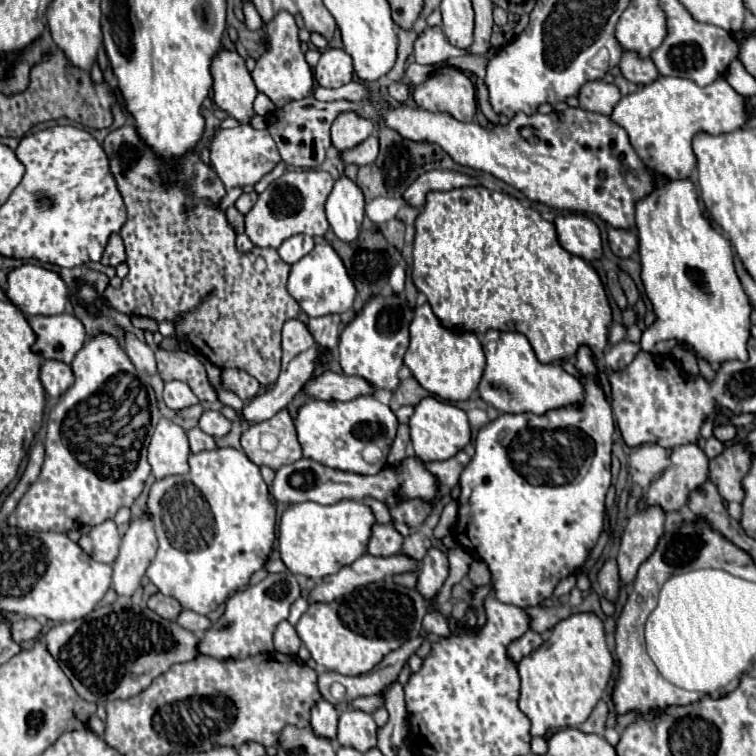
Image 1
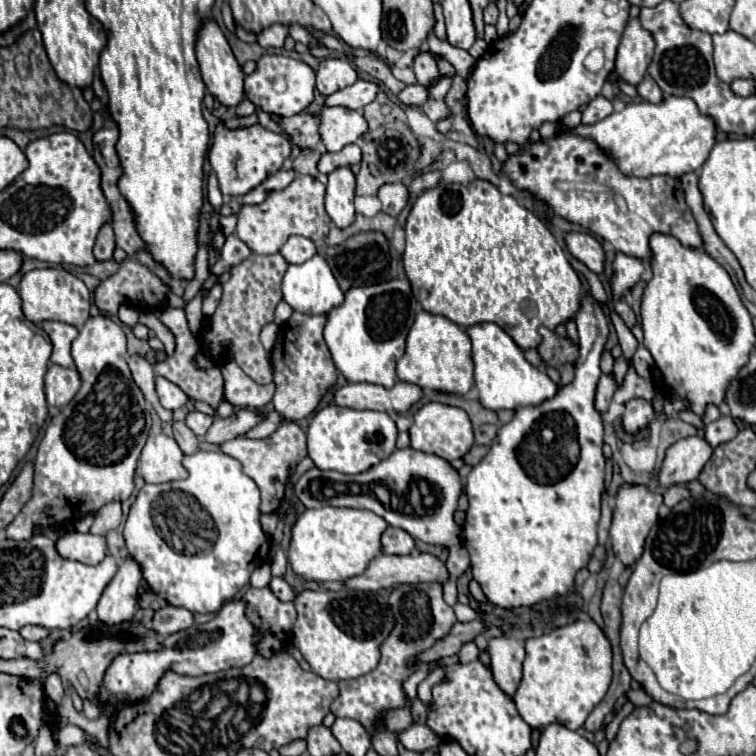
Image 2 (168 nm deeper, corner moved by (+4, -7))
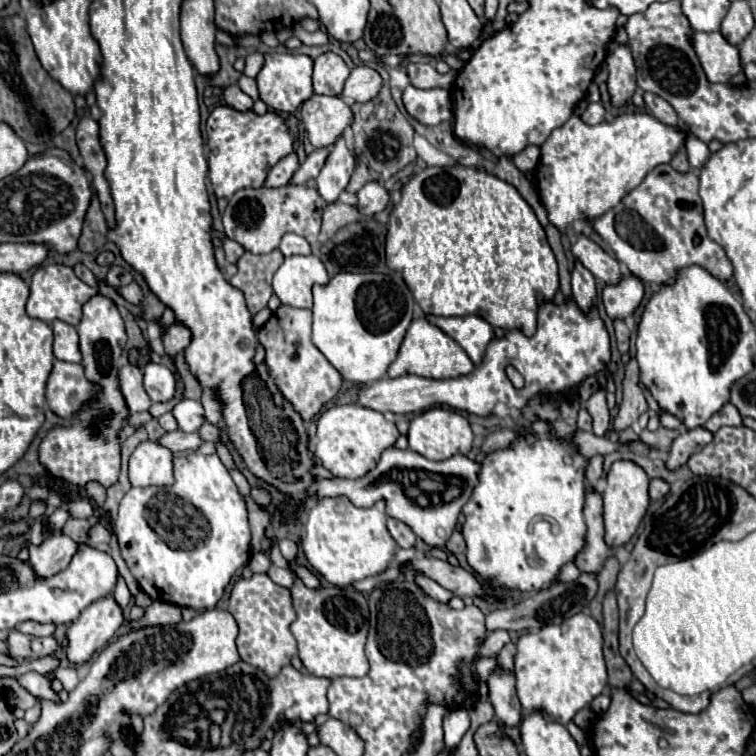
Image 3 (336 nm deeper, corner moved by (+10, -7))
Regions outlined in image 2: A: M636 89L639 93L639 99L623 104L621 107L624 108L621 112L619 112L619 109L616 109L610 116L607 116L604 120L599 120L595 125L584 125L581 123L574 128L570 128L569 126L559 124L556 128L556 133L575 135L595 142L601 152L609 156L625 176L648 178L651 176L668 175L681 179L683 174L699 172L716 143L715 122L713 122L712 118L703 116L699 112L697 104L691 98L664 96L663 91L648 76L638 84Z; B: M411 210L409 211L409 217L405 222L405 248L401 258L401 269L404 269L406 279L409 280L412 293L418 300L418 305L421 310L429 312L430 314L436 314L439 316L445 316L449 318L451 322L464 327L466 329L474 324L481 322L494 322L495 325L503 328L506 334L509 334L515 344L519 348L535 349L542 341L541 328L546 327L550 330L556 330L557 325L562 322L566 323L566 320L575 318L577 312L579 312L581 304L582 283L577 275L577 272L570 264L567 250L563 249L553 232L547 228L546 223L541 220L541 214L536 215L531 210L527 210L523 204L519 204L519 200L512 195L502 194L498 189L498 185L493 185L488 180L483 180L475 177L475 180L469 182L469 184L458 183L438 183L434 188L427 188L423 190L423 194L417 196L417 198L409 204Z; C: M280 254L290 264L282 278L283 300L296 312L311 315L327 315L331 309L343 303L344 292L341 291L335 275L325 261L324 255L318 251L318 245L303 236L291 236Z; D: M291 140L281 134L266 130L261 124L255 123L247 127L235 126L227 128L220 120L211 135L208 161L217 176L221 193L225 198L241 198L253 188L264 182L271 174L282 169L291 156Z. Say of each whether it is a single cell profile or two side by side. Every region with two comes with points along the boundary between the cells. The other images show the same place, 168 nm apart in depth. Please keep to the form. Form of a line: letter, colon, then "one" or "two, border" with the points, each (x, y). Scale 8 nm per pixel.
A: two, border (665, 96), (660, 102), (638, 99)
B: one
C: two, border (317, 250), (311, 257), (300, 263), (290, 264)
D: one

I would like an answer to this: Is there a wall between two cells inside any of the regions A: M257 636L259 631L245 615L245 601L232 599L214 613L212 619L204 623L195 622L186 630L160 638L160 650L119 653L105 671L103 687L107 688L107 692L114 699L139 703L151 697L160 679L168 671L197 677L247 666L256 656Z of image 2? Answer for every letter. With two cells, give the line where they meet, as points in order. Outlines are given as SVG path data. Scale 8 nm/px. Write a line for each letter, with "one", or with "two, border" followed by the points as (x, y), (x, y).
A: one

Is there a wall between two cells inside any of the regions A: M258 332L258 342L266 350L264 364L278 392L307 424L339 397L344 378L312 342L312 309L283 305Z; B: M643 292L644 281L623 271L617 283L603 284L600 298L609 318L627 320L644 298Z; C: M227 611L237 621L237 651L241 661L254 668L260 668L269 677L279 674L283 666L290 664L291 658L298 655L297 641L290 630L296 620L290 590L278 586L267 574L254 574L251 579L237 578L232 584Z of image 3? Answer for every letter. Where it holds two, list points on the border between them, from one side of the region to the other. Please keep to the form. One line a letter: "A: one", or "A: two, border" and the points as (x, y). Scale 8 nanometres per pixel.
A: one
B: one
C: one

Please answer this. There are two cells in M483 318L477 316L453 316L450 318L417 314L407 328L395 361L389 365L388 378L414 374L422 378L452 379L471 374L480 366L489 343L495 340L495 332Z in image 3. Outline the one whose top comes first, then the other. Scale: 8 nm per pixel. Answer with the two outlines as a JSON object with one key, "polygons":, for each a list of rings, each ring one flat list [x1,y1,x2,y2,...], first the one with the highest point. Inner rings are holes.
{"polygons":[[[419,313,407,328,397,357,389,365,387,377,397,378,406,376,406,374,414,374,414,376,421,376,422,378,452,379,467,376,473,370,475,370,475,366,463,348,451,336,445,334,441,328,429,322,426,315]],[[426,316,426,318,457,342,475,367,480,366,487,346,496,338,493,327,477,316,453,316,450,318]]]}

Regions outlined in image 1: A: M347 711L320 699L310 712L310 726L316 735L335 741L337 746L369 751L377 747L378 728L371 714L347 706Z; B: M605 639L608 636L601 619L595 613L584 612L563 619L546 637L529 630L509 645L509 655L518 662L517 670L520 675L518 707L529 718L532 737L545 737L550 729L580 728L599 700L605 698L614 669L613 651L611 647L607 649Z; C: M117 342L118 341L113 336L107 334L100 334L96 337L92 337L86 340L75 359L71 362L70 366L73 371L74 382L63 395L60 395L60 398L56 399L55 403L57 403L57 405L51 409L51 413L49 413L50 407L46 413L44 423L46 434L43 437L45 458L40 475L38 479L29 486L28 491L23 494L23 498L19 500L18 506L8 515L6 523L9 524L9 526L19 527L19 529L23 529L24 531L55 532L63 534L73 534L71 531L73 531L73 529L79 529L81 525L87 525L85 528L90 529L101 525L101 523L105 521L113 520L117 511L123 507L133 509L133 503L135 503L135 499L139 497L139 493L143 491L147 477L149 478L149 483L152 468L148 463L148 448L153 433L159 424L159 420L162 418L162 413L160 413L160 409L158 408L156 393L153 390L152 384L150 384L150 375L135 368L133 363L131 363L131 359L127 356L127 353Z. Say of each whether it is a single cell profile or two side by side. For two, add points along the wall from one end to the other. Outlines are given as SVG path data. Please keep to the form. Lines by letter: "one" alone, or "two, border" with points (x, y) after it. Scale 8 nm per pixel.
A: two, border (341, 709), (338, 715), (335, 740)
B: two, border (545, 637), (535, 650), (517, 661)
C: one

